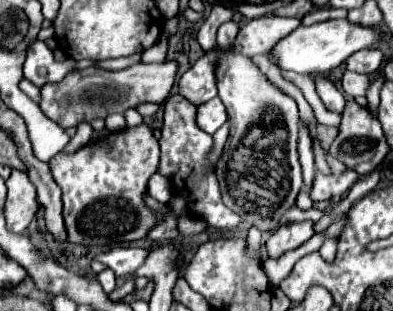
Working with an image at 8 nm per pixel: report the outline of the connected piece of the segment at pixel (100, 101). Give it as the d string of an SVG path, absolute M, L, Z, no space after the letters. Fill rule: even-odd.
M164 60L160 64L134 64L118 72L90 66L86 70L70 72L58 84L46 84L40 90L42 92L40 108L50 120L54 120L66 130L78 126L80 122L92 122L94 118L106 118L116 112L124 114L126 110L142 102L162 104L174 86L176 74L178 74L178 62L174 60Z

